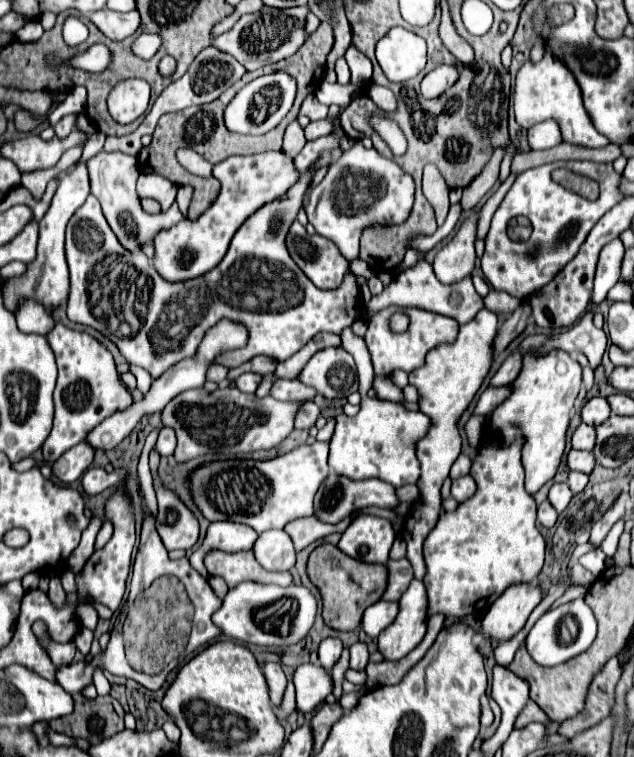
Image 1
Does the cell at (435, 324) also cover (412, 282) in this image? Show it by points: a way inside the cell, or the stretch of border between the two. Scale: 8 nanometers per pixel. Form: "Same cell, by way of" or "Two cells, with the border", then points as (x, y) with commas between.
Two cells, with the border (400, 309), (401, 307), (423, 308), (424, 310), (453, 318), (456, 320), (457, 325), (459, 325)

